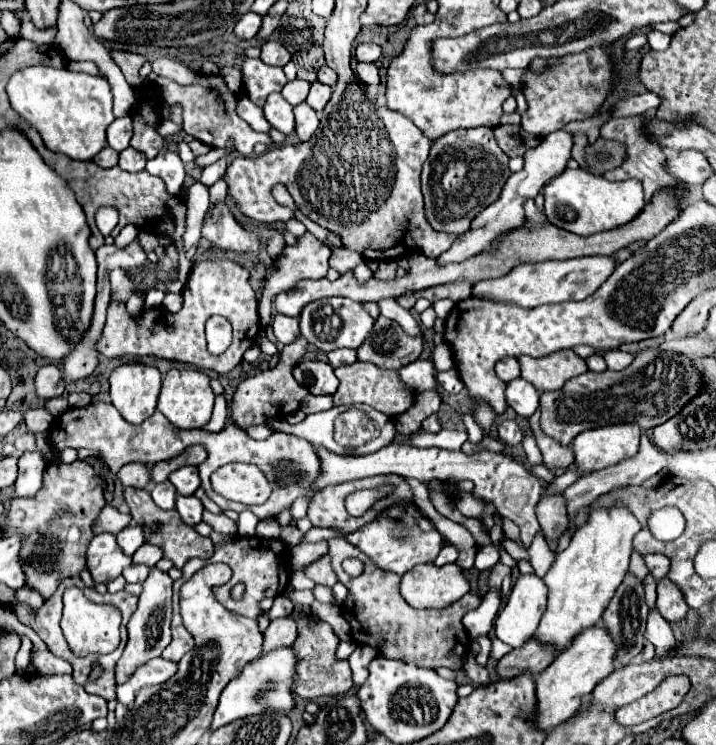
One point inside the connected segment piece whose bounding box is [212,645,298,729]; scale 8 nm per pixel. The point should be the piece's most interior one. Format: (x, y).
(266, 683)

